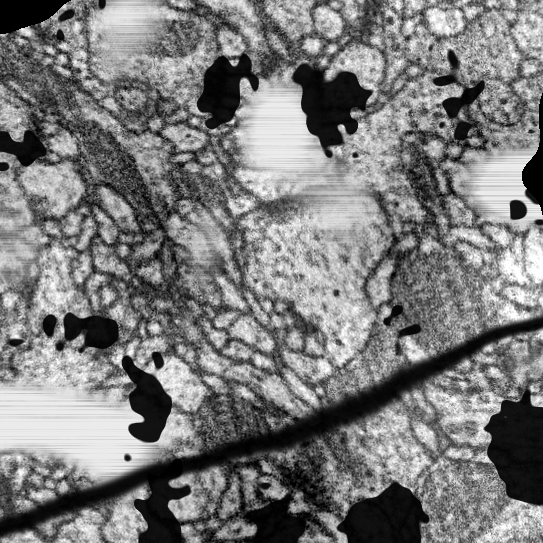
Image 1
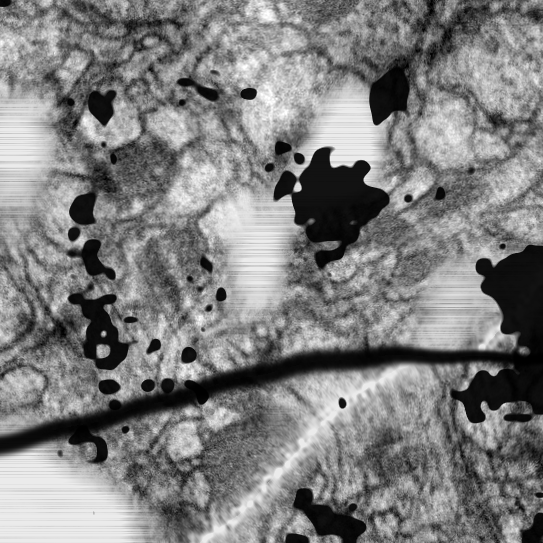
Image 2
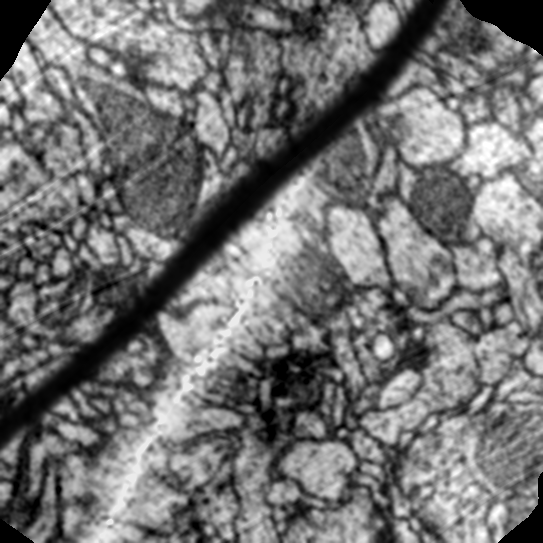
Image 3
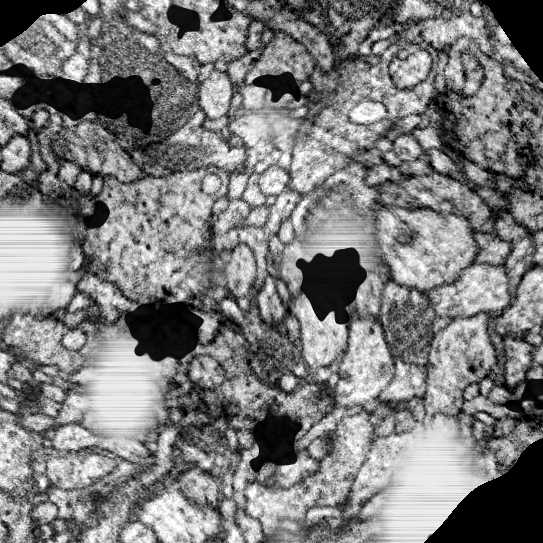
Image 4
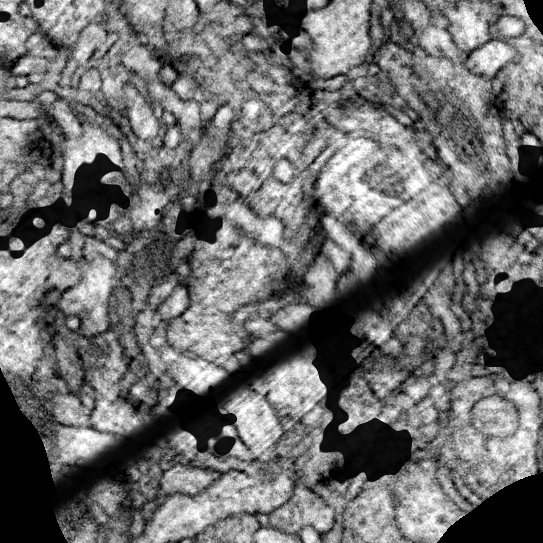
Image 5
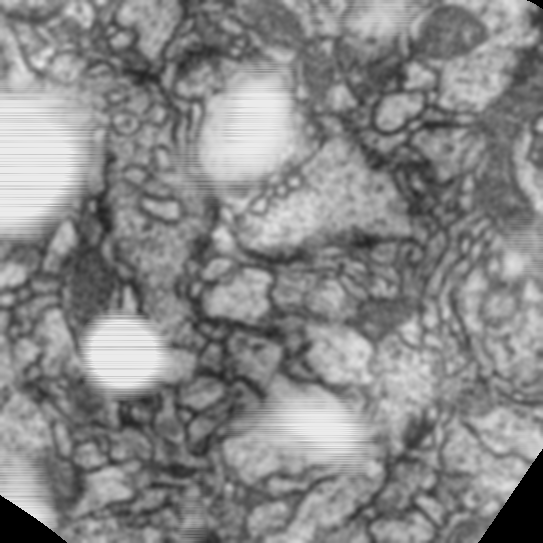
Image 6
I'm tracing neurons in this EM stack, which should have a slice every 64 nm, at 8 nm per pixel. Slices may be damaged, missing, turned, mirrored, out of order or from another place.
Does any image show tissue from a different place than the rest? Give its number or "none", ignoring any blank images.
none

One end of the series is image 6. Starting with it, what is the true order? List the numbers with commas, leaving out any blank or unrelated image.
6, 5, 4, 3, 2, 1

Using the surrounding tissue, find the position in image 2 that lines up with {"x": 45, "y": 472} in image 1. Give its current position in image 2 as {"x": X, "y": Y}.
{"x": 156, "y": 71}

